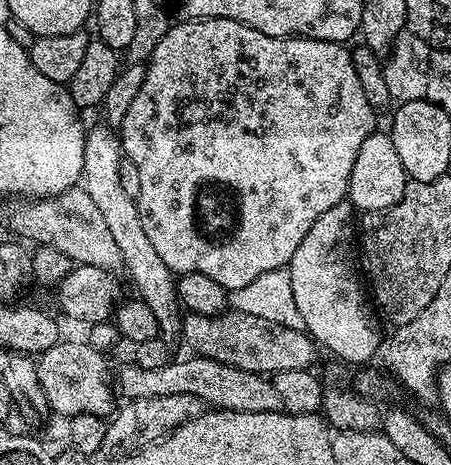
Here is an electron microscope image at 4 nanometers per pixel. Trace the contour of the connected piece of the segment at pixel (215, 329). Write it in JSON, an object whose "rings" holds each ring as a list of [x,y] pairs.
{"rings":[[[226,309],[219,315],[202,316],[187,314],[182,320],[180,339],[191,347],[194,355],[202,355],[212,361],[220,361],[224,365],[239,367],[245,371],[259,373],[273,373],[300,369],[301,371],[313,368],[314,358],[320,354],[320,348],[309,334],[303,329],[288,329],[288,325],[276,325],[276,321],[264,321],[264,317],[252,317],[252,313]]]}

